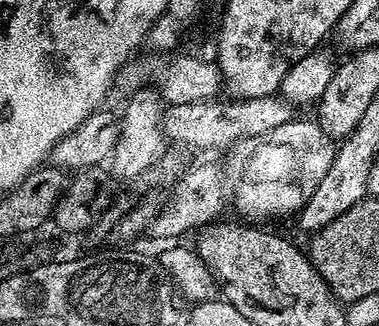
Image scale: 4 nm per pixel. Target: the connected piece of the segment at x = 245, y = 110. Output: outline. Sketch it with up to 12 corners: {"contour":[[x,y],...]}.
{"contour":[[284,97],[169,105],[164,136],[228,150],[294,120]]}

